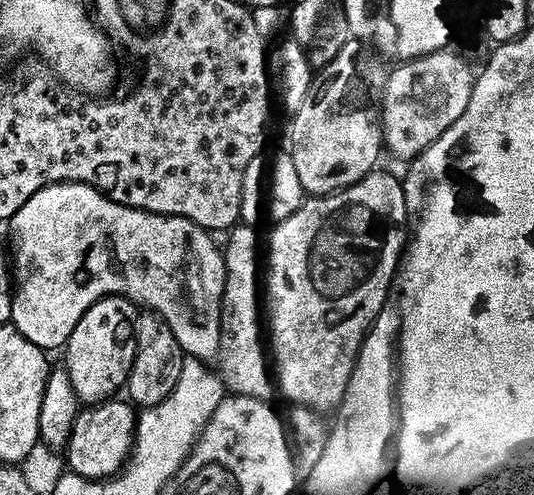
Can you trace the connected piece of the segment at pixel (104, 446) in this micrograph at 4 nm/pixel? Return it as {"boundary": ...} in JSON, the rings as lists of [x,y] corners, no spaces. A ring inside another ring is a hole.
{"boundary":[[[116,401],[88,404],[77,413],[66,447],[67,469],[71,473],[83,478],[110,478],[120,473],[121,466],[128,461],[128,453],[132,451],[132,441],[136,435],[137,411],[127,401]]]}

